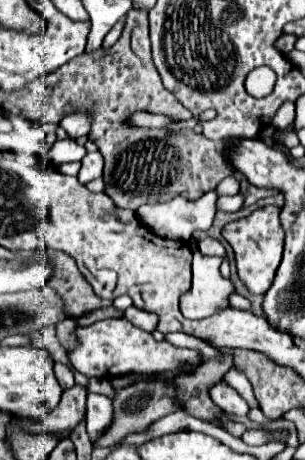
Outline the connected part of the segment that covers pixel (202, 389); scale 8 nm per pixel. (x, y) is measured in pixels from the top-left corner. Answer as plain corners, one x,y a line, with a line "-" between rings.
222,354
214,360
204,360
192,374
178,376
174,384
178,386
178,398
182,402
182,410
200,418
200,420
222,420
224,430
232,436
240,438
244,434
244,426
238,422
232,422
222,416
222,410
212,402
210,388
224,378
224,374
234,366
234,356

